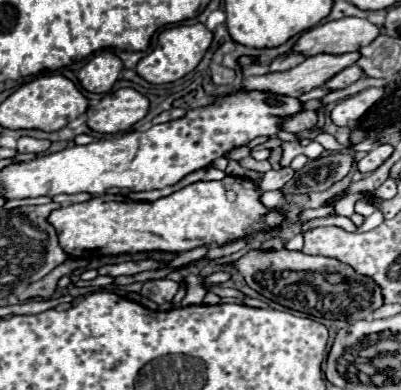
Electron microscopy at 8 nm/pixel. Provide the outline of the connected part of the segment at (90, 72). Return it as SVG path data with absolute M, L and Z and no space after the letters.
M99 51L79 69L77 79L91 93L109 93L123 71L121 59L111 51Z

